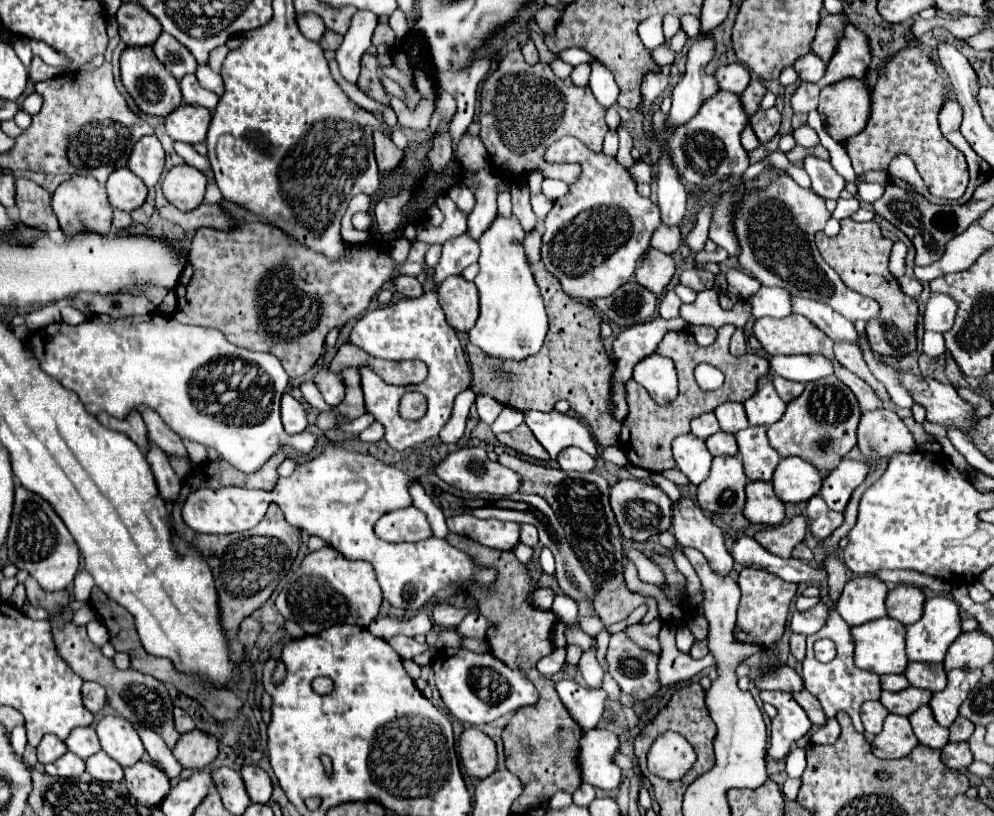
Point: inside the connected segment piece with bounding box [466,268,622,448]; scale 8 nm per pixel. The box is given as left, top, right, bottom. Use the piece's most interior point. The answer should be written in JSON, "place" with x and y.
{"place":[572,365]}

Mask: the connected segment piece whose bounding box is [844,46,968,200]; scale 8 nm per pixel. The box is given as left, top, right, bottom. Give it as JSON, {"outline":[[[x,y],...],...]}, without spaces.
{"outline":[[[920,46],[902,48],[892,60],[888,60],[880,70],[872,92],[872,112],[866,128],[844,140],[854,172],[886,170],[892,156],[908,154],[916,162],[930,194],[944,200],[958,200],[968,184],[968,166],[964,154],[956,150],[938,128],[938,112],[944,94],[948,94],[948,84]]]}

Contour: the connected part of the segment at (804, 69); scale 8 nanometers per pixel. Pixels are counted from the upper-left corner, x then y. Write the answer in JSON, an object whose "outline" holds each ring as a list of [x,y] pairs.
{"outline":[[[810,52],[804,58],[798,58],[794,62],[794,68],[800,74],[800,80],[804,80],[804,82],[818,82],[824,76],[826,66],[828,64],[820,56],[816,56],[814,52]]]}

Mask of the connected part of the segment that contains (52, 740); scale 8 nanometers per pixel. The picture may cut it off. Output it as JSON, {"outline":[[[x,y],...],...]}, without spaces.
{"outline":[[[44,736],[42,742],[38,744],[38,762],[50,764],[50,762],[58,760],[66,750],[68,750],[66,744],[62,740],[58,740],[56,736]]]}

